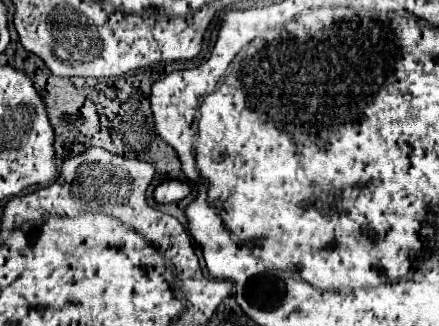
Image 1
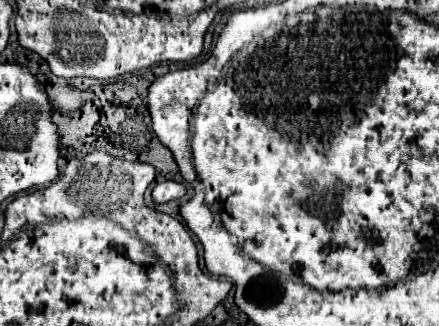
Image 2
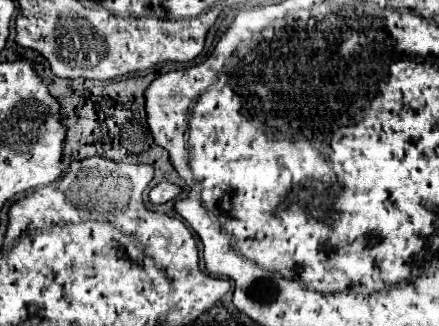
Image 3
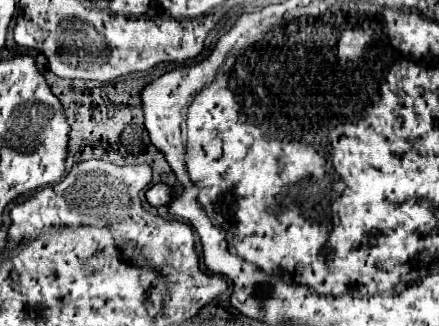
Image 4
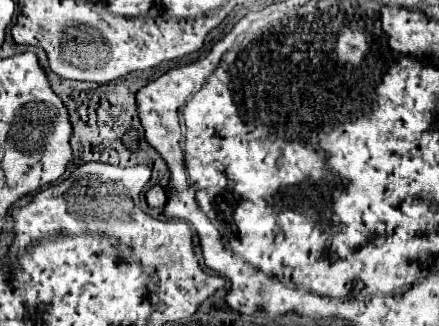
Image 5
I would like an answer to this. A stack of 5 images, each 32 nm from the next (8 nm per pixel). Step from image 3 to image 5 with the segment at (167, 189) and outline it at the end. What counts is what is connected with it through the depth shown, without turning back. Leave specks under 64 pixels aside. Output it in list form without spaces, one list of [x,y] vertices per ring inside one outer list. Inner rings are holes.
[[[152,186],[146,192],[146,202],[150,208],[162,208],[166,204],[166,190],[162,186]]]

